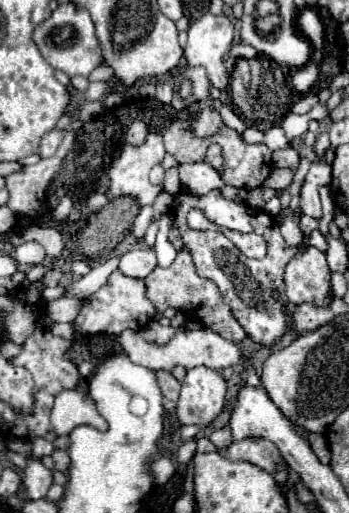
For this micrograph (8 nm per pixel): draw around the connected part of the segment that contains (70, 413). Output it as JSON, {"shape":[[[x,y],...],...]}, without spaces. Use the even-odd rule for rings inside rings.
{"shape":[[[62,391],[52,407],[50,421],[56,435],[70,435],[70,429],[78,425],[92,425],[100,431],[106,429],[106,421],[98,415],[94,401],[84,391]]]}

